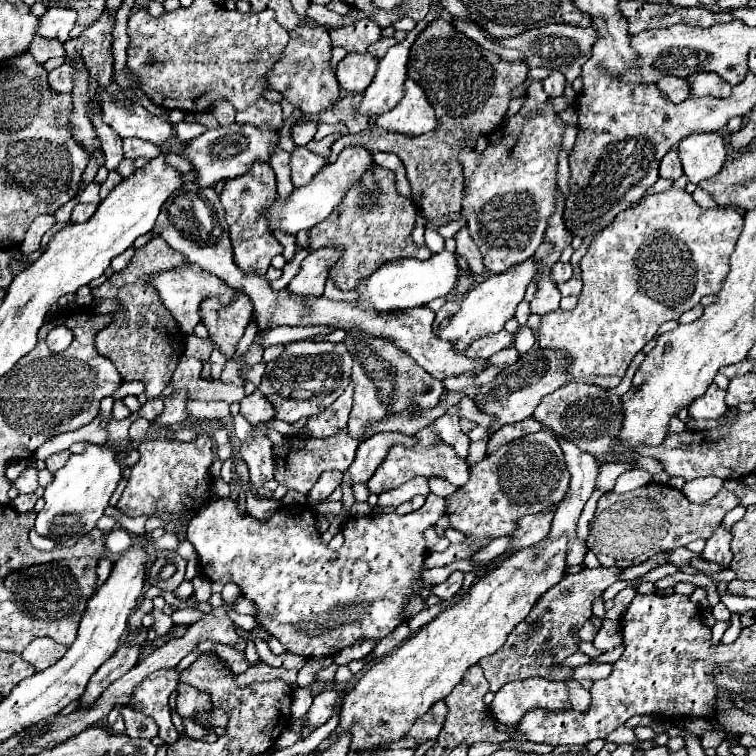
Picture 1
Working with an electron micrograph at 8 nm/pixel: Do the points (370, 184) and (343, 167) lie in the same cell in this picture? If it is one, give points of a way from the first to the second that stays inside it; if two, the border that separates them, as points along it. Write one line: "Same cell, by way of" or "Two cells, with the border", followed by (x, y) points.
Two cells, with the border (309, 231), (310, 228), (317, 227), (319, 223), (322, 223), (322, 220), (325, 220), (341, 205), (348, 188), (357, 183), (373, 163)

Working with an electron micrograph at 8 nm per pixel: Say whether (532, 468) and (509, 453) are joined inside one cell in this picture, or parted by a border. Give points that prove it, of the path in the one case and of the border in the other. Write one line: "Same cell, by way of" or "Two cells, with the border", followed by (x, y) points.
Same cell, by way of (519, 460)

